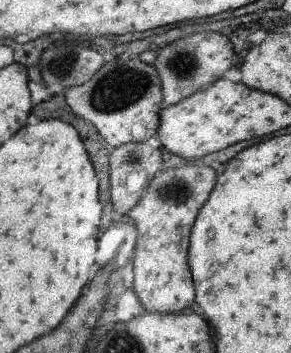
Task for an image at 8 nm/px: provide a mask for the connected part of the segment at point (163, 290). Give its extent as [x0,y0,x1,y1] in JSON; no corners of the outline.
[128,164,218,314]

